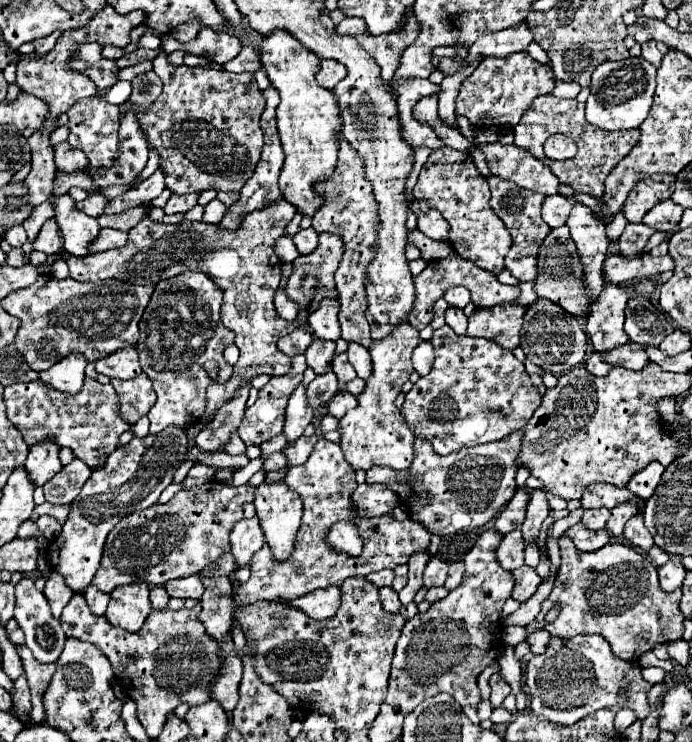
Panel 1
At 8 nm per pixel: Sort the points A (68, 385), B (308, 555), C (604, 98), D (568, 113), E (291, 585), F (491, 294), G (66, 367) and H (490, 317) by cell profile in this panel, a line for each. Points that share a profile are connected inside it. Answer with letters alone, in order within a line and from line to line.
A G
B E
C
D
F
H

